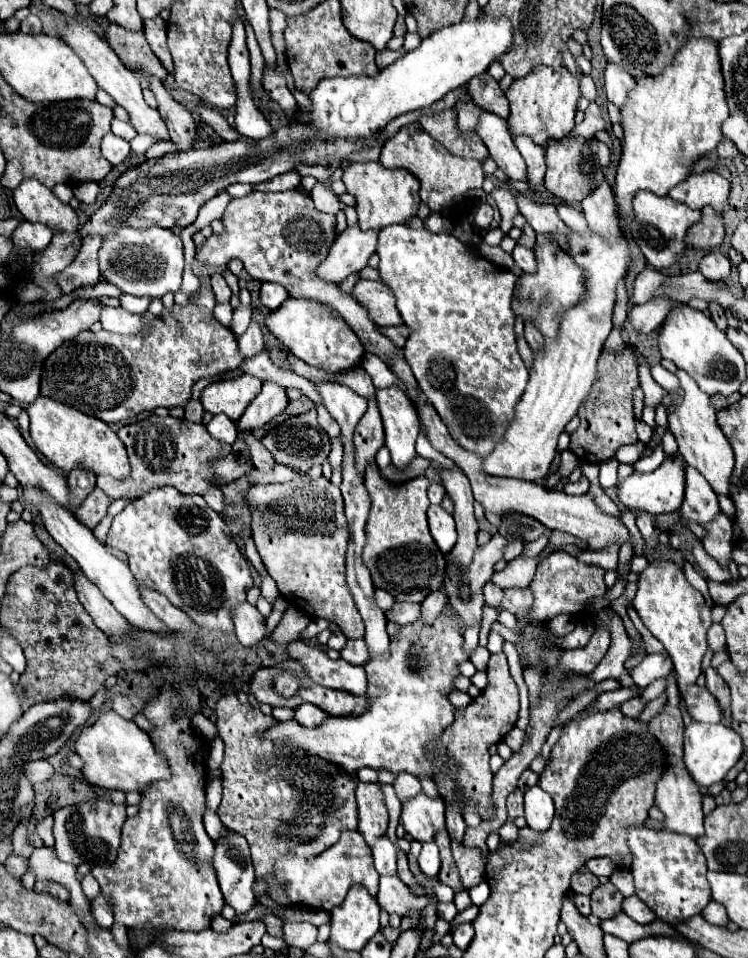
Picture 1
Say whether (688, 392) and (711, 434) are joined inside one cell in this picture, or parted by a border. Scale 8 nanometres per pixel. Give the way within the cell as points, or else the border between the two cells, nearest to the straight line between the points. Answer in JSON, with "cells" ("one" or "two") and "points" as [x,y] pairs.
{"cells":"one","points":[[694,416]]}

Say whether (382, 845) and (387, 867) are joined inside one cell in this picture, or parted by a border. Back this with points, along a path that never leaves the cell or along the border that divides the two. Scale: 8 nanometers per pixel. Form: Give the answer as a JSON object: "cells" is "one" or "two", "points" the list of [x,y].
{"cells":"one","points":[[391,865]]}

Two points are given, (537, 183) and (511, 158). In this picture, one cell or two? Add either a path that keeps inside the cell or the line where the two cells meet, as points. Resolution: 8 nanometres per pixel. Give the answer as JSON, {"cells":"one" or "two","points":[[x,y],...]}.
{"cells":"two","points":[[513,135],[512,140],[515,147],[517,147],[523,159],[527,162],[529,184]]}

